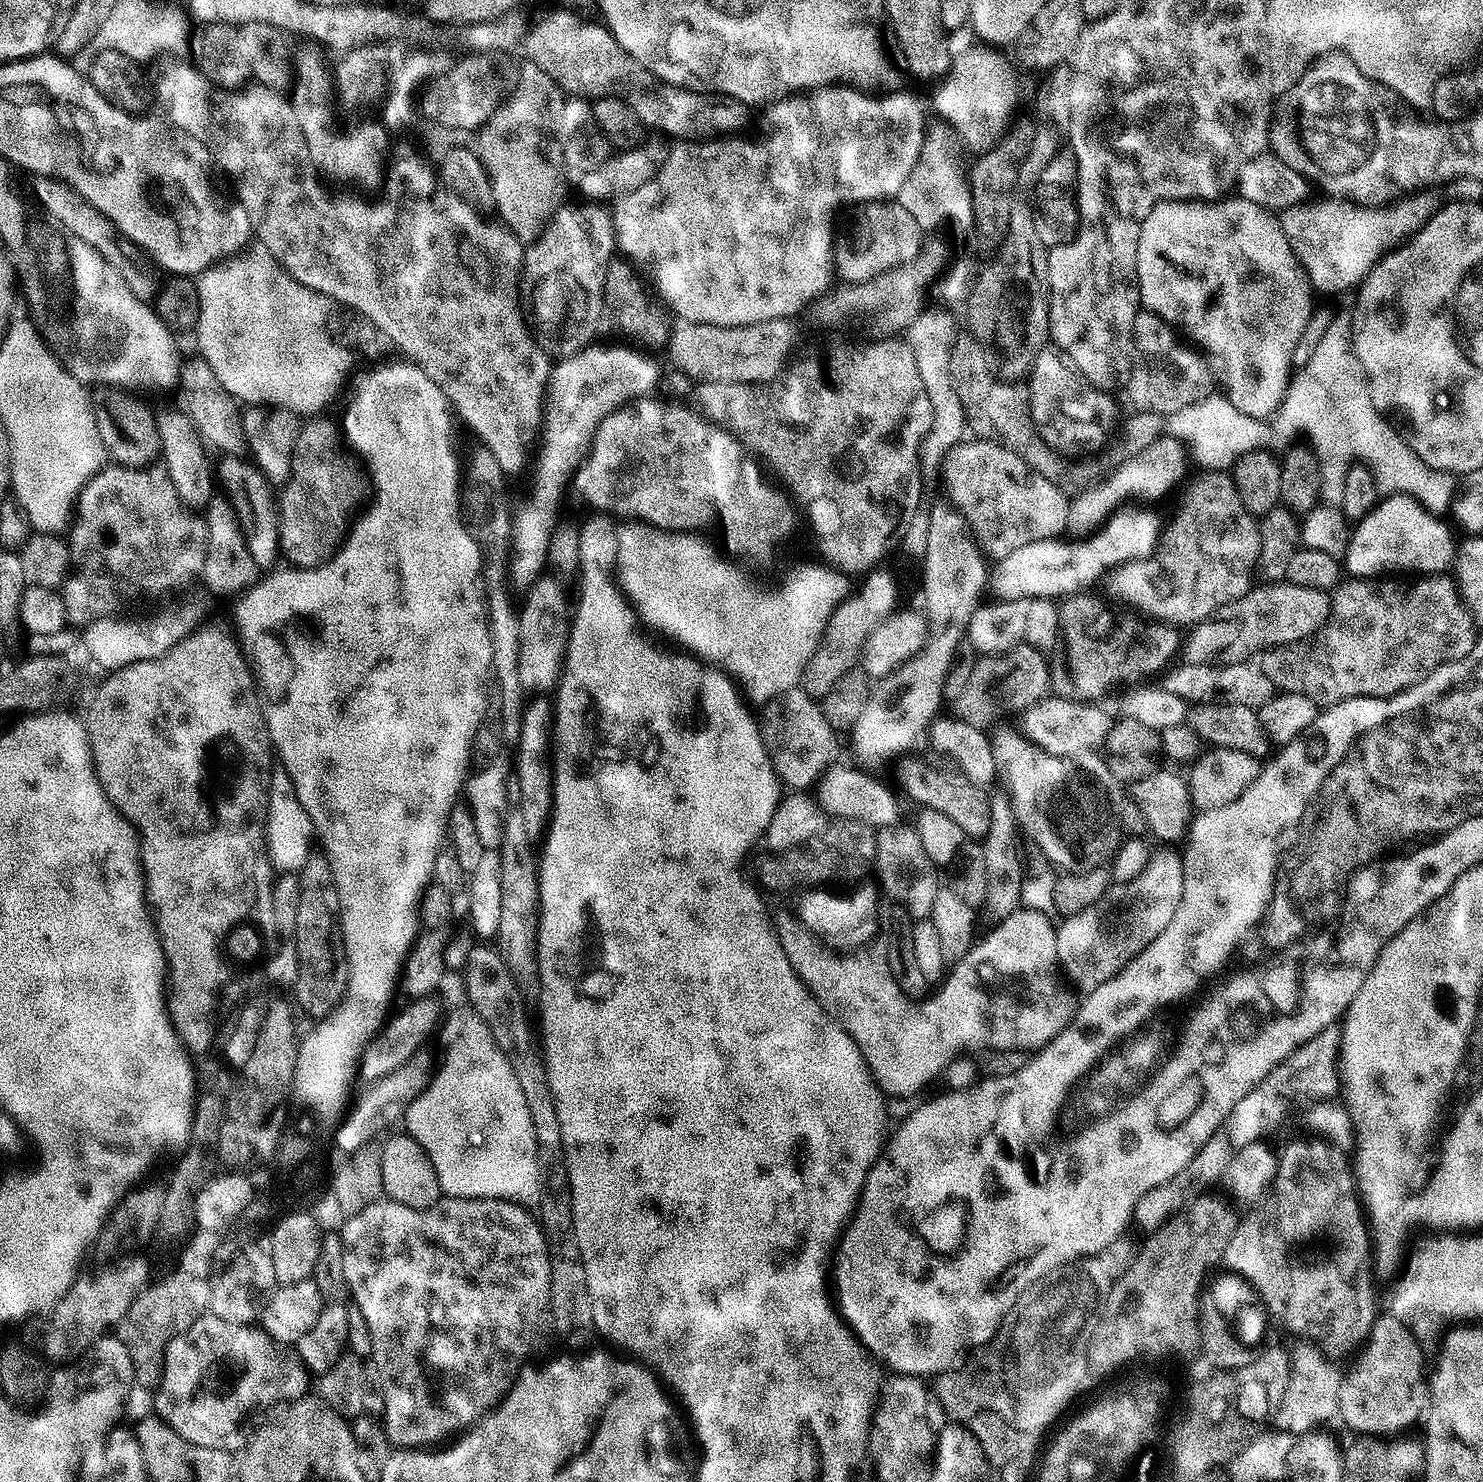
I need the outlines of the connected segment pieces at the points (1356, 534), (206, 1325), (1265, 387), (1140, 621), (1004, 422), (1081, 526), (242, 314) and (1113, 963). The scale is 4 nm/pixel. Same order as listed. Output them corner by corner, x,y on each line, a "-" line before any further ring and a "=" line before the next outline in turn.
1388,494
1377,503
1375,508
1370,509
1366,515
1361,519
1355,521
1354,527
1351,529
1348,537
1348,548
1342,557
1342,568
1349,577
1352,578
1384,578
1389,574
1400,574
1396,572
1416,572
1412,574
1444,574
1455,565
1458,557
1458,540
1452,537
1452,532
1443,524
1441,517
1435,512
1428,512
1420,503
1409,496
1398,496
1395,494
=
205,1314
164,1351
162,1378
154,1389
155,1415
168,1424
179,1436
194,1446
210,1446
210,1450
226,1450
236,1454
247,1445
250,1436
244,1433
244,1423
255,1408
268,1408
279,1400
295,1402
305,1395
310,1373
303,1361
287,1347
281,1346
265,1334
263,1328
239,1324
224,1316
=
1226,198
1217,202
1165,201
1155,207
1142,222
1142,230
1138,234
1136,288
1140,292
1143,311
1153,312
1165,324
1181,333
1184,331
1193,340
1191,343
1199,349
1204,360
1207,361
1213,381
1218,385
1222,395
1228,399
1230,406
1234,406
1234,410
1238,410
1250,418
1267,421
1268,416
1275,417
1279,413
1280,404
1284,401
1284,394
1290,382
1290,373
1293,371
1294,346
1297,346
1308,320
1314,315
1314,308
1312,308
1314,289
1309,284
1308,277
1301,270
1296,255
1290,250
1290,242
1286,242
1286,234
1282,234
1279,219
1268,209
1258,206
1254,202
1243,198
1232,199
=
1077,594
1069,596
1059,605
1060,609
1060,635
1062,649
1068,655
1068,672
1072,675
1072,688
1077,697
1085,702
1103,701
1103,696
1115,686
1116,683
1132,686
1143,676
1152,676
1163,673
1177,659
1176,651
1181,651
1182,636
1180,636
1171,623
1161,622
1156,618
1145,617
1136,610
1125,610
1123,607
1112,609
1104,600
1099,600
1092,594
=
971,334
957,335
954,346
950,350
950,378
952,388
958,394
958,402
962,402
964,419
967,427
972,428
981,440
993,440
998,446
1006,446
1026,466
1030,466
1042,478
1063,485
1065,461
1059,453
1048,448
1036,433
1032,415
1028,409
1028,390
1023,383
1005,380
996,375
996,369
990,363
987,350
=
1171,434
1157,438
1142,454
1121,459
1121,464
1105,478
1085,487
1081,496
1072,496
1068,506
1068,528
1076,534
1088,534
1098,528
1113,512
1125,505
1131,496
1156,498
1164,495
1184,476
1190,464
1190,452
1180,439
=
263,259
248,260
241,268
228,268
225,272
213,271
196,284
200,309
194,337
200,347
198,352
222,386
241,405
267,406
272,410
293,412
298,418
312,418
323,413
320,411
335,398
348,376
354,356
336,343
330,331
328,297
299,284
275,260
=
1162,852
1158,856
1153,855
1149,859
1146,870
1125,884
1113,883
1112,887
1104,894
1104,899
1099,900
1094,906
1082,912
1076,912
1073,916
1065,916
1056,928
1056,945
1058,946
1058,958
1056,963
1060,965
1061,973
1066,977
1067,983
1077,993
1087,994
1098,990
1102,982
1114,978
1126,962
1130,962
1166,926
1170,926
1170,918
1174,918
1174,910
1178,910
1178,902
1182,902
1182,870
1184,869
1183,859
1172,852

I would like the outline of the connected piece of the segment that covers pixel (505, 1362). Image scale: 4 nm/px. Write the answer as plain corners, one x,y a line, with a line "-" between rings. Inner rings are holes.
444,1196
434,1206
422,1210
414,1210
410,1206
402,1206
402,1202
381,1198
370,1202
366,1210
347,1217
343,1221
345,1224
338,1229
344,1247
342,1262
348,1283
348,1295
351,1303
362,1310
362,1314
366,1317
366,1324
370,1326
372,1343
370,1360
371,1363
376,1363
376,1368
380,1371
378,1392
384,1397
382,1423
388,1443
393,1449
428,1450
433,1446
443,1445
449,1438
471,1428
476,1421
487,1416
512,1389
521,1372
525,1371
527,1364
524,1363
535,1352
540,1352
547,1346
548,1339
552,1336
552,1320
554,1324
550,1254
548,1240
540,1228
539,1219
528,1212
531,1211
523,1204
498,1198

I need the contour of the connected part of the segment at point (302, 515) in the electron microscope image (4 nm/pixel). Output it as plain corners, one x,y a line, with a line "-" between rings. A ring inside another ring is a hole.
312,418
301,423
292,451
288,481
278,492
280,556
288,559
292,563
289,565
296,570
319,568
335,556
336,549
349,531
352,506
356,502
356,488
336,449
336,436
331,426
320,419
324,418

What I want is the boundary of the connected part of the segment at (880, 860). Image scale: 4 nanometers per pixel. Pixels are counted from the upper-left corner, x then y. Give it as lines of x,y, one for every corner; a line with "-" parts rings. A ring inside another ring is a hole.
893,826
876,834
875,879
879,887
893,904
900,904
912,917
913,921
927,920
934,910
934,898
942,890
941,873
930,862
926,850
922,850
922,838
913,827
-
880,879
880,880
879,880
-
884,887
884,888
883,888

